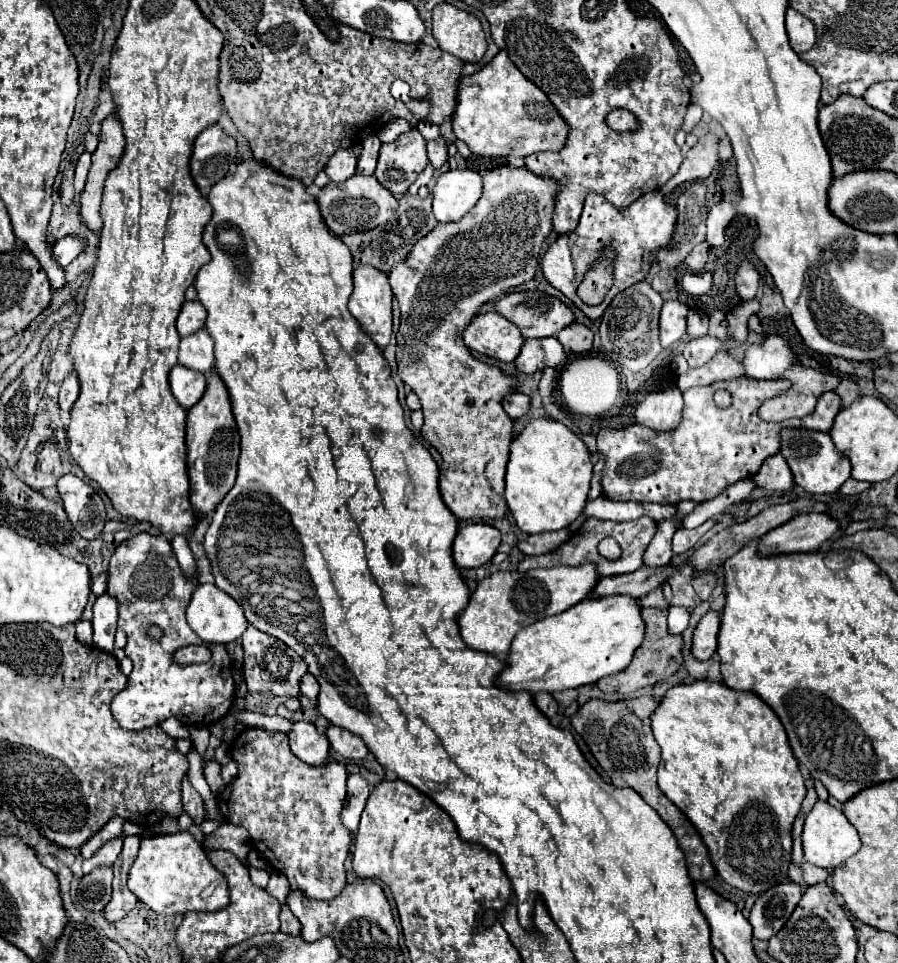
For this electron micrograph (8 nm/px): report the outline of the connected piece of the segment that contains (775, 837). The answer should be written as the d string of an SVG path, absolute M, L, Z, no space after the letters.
M702 679L702 681L694 681L690 685L676 685L676 687L668 689L664 699L660 701L660 707L652 713L652 731L654 731L658 745L662 747L662 763L664 763L664 767L658 769L658 785L666 793L666 797L696 825L696 831L700 833L704 845L708 847L710 861L712 861L716 873L728 885L732 885L740 891L746 891L746 893L764 893L766 889L782 883L788 877L788 865L792 861L792 823L794 823L796 815L800 813L800 805L806 797L806 787L804 787L804 777L798 769L798 761L790 749L786 731L784 731L782 723L778 721L776 713L772 709L768 709L768 705L764 701L760 701L754 693L732 691L730 687L726 687L722 683L712 683L708 679Z

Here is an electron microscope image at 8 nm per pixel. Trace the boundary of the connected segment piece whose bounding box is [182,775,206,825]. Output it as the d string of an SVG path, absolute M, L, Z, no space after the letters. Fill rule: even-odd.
M184 775L184 779L182 779L182 805L184 805L184 813L188 813L194 819L196 825L206 821L206 813L204 813L204 807L202 807L202 797L198 795L198 791L188 781L188 775Z

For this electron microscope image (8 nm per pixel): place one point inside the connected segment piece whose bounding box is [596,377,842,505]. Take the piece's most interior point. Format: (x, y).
(712, 448)

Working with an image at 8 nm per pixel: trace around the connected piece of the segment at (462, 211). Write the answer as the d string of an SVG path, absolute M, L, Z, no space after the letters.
M470 169L442 173L432 189L432 211L440 223L464 217L482 195L482 177Z

